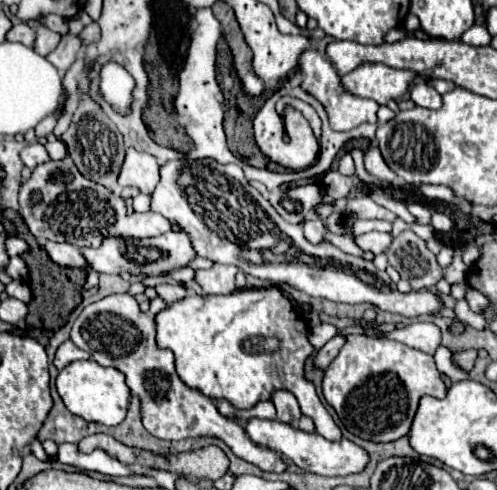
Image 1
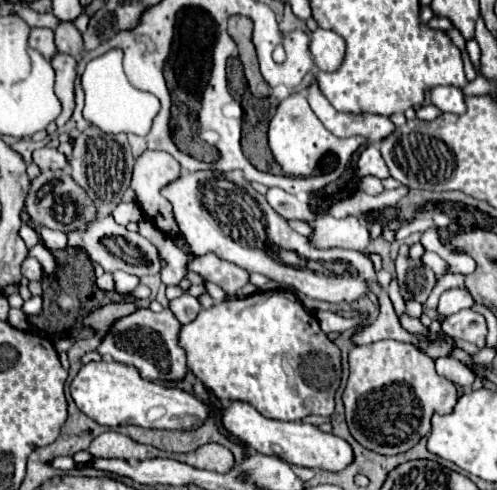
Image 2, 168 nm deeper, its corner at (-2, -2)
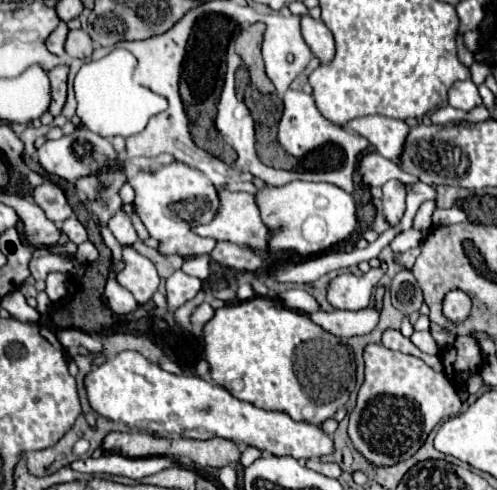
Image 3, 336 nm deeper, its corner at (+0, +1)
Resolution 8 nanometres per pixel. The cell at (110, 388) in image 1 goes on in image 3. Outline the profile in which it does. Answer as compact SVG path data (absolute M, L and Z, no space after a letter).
M122 351L102 365L92 367L84 377L84 389L92 411L146 433L178 435L188 439L220 437L252 445L272 455L290 455L294 459L324 457L334 449L334 441L318 425L292 421L286 413L258 409L202 377L172 375L136 351Z

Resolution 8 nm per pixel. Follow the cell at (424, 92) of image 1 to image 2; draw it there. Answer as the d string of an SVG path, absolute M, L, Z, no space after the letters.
M438 86L430 92L432 104L438 106L442 112L464 114L466 112L466 96L458 86Z

